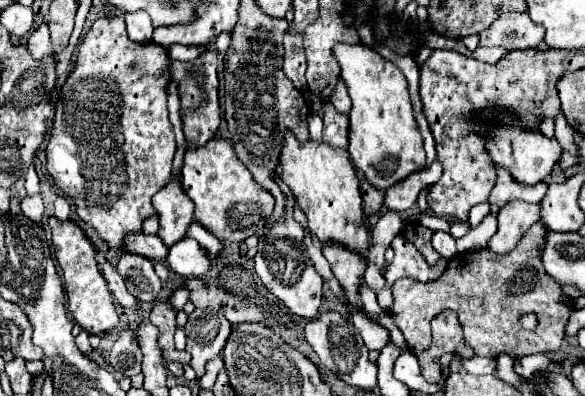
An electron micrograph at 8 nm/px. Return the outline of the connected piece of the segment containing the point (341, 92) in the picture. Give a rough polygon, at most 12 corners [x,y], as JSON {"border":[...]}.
{"border":[[343,78],[335,86],[331,94],[331,104],[337,112],[349,114],[351,100]]}

